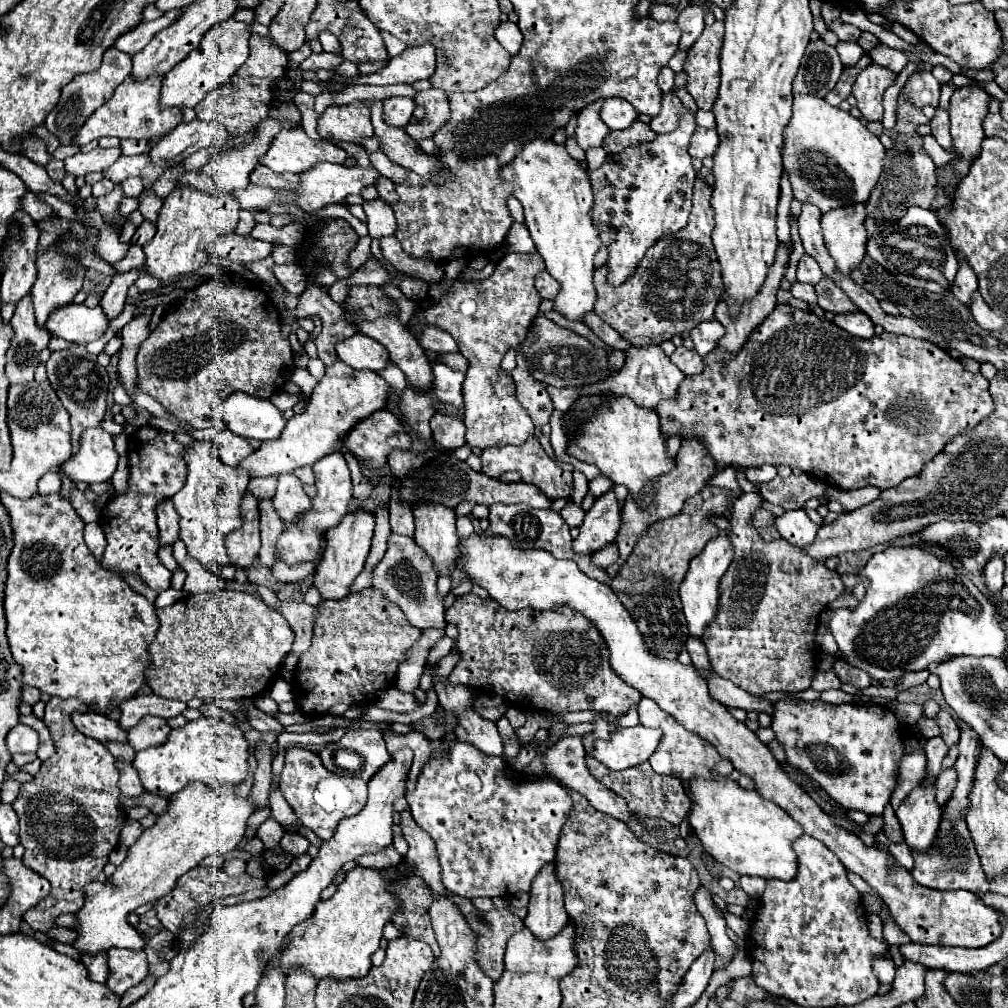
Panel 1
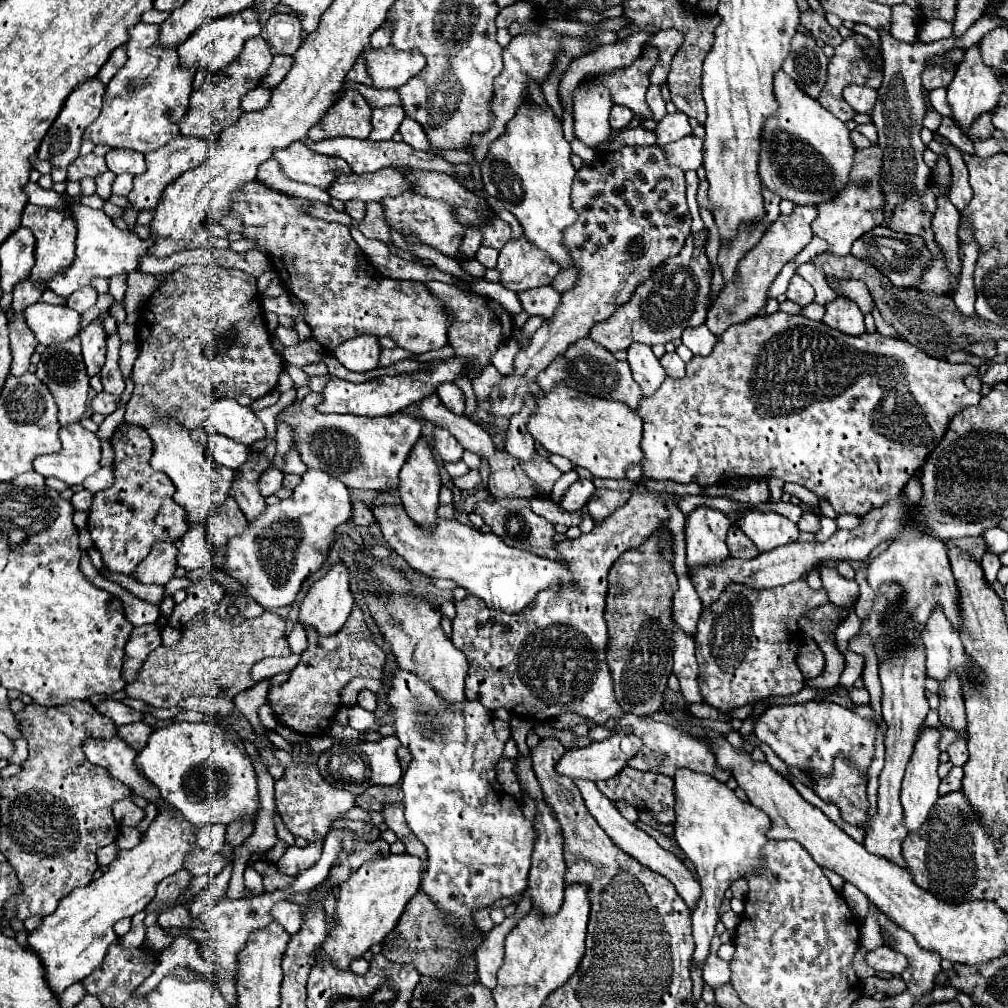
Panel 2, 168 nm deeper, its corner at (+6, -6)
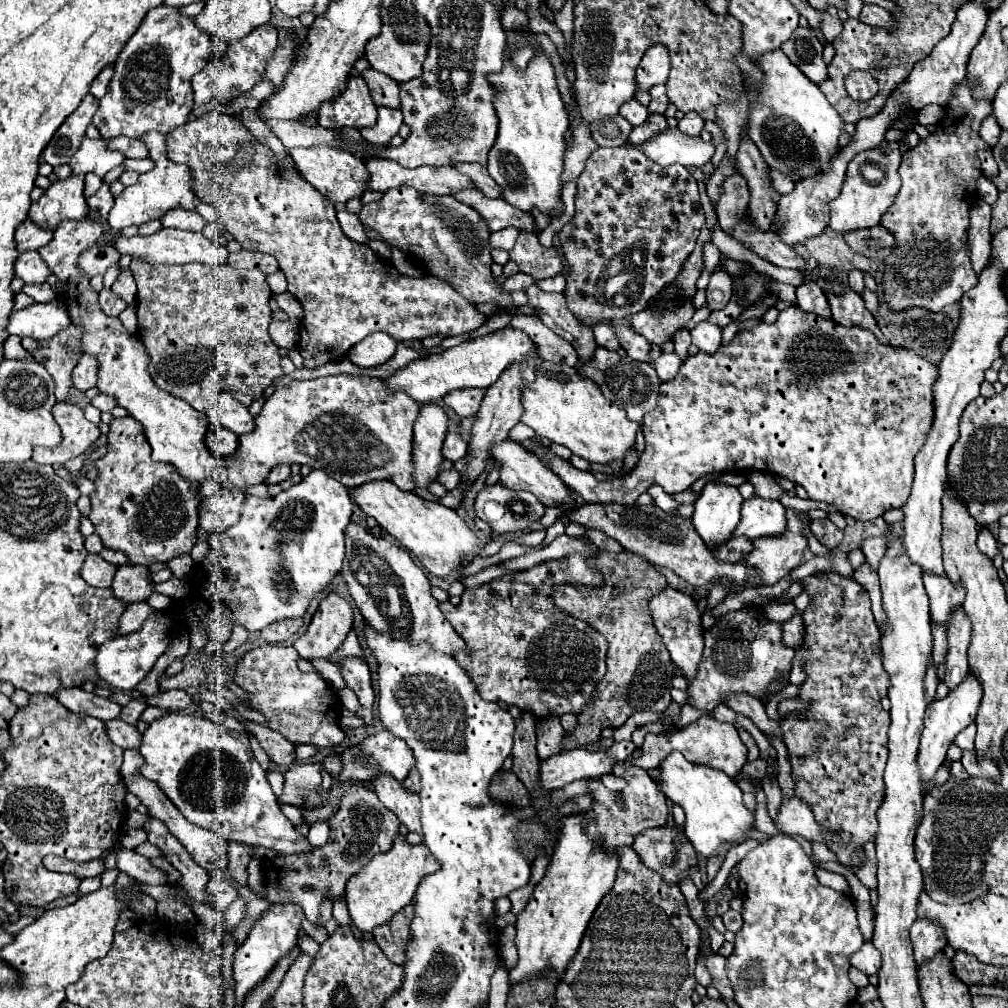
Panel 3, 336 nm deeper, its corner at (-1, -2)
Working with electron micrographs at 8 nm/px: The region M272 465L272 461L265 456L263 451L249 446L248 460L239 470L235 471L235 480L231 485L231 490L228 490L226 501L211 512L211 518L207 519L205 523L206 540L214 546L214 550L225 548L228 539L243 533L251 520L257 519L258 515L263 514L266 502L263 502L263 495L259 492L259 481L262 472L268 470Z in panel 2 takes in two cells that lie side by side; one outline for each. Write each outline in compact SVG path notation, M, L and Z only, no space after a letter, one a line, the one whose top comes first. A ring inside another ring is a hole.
M249 446L247 462L235 471L235 480L231 485L231 490L228 490L228 496L236 500L248 522L257 519L266 507L263 495L259 492L259 481L262 472L272 465L272 461L265 456L263 451Z
M228 496L224 503L211 512L211 518L207 519L206 540L214 546L214 550L225 548L228 539L243 533L248 525L249 522L236 500Z

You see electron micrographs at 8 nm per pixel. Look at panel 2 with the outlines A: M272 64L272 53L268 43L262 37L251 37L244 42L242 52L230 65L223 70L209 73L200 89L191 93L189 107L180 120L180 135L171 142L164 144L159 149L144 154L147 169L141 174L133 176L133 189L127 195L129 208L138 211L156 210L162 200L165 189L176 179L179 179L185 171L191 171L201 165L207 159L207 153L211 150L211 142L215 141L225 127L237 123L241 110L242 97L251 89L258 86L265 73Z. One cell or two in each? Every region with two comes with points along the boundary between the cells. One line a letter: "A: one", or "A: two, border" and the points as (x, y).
A: two, border (180, 134), (198, 136), (210, 142)

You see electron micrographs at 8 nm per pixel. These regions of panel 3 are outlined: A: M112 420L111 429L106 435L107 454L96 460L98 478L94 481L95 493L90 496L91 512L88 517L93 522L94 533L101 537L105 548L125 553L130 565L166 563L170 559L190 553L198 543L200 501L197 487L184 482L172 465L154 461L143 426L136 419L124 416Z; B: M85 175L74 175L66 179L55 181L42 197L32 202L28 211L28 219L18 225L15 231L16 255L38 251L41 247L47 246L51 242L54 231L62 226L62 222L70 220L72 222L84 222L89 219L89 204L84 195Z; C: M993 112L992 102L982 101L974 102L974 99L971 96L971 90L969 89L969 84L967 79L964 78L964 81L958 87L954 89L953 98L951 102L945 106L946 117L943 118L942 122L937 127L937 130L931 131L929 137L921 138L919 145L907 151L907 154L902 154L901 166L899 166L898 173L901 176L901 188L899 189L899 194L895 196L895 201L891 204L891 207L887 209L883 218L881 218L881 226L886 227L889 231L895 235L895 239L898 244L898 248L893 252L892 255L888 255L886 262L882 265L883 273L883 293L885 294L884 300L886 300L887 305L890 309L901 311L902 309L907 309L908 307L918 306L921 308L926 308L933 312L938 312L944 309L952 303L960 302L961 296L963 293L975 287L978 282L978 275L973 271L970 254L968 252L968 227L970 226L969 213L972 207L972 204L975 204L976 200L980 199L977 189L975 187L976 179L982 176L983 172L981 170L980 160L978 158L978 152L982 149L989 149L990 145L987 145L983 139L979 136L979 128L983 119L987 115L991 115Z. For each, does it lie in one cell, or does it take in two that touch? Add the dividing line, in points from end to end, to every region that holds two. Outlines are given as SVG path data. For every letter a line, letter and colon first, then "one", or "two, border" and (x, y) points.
A: one
B: two, border (28, 220), (43, 229), (48, 229), (52, 233)
C: one

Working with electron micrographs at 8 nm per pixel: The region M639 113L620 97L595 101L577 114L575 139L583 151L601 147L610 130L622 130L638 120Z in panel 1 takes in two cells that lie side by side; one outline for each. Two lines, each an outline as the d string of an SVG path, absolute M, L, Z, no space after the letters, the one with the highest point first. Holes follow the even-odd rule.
M620 97L603 100L600 118L610 130L622 130L638 120L639 113L631 103Z
M603 100L586 105L577 114L575 139L583 151L601 147L610 129L600 118Z

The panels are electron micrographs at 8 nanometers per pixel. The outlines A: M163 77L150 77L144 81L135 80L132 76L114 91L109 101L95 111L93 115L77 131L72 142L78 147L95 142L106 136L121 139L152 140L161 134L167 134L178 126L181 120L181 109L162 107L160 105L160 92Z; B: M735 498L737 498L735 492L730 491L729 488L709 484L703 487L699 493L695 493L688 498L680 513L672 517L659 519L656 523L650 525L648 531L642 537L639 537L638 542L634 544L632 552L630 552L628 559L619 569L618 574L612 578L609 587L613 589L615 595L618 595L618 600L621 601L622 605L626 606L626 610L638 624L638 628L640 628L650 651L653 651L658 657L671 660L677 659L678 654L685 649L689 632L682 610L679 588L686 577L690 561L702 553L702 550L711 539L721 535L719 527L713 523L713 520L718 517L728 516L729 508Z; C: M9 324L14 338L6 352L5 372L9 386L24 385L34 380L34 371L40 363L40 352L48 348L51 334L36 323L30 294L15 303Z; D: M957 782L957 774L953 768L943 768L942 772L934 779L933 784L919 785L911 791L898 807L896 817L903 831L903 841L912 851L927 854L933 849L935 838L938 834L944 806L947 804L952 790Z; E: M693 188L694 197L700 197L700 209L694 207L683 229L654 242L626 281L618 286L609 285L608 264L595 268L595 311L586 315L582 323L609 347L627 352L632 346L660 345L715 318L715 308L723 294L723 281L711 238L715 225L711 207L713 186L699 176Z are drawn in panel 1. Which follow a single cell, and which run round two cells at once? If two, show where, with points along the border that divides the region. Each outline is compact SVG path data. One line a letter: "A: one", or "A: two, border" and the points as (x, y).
A: one
B: one
C: one
D: two, border (934, 783), (935, 800), (943, 808)
E: two, border (594, 312), (614, 328), (633, 345)

